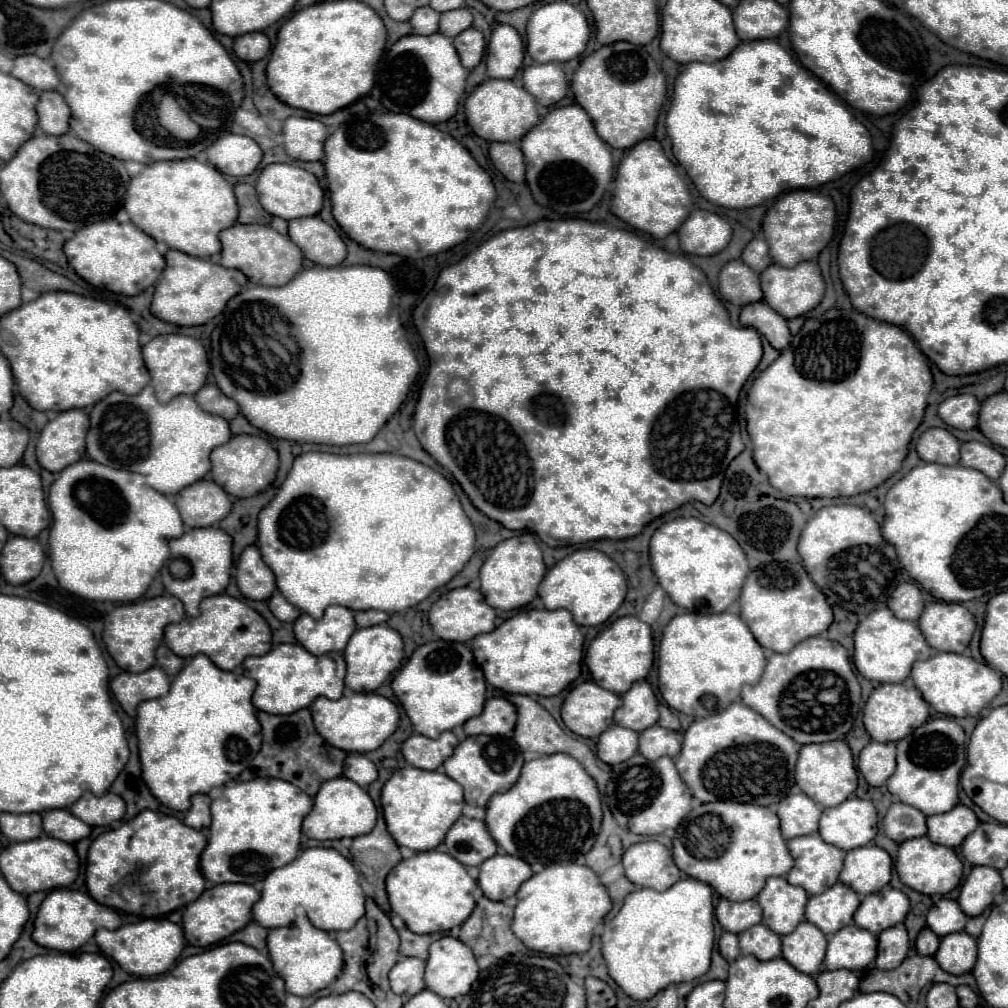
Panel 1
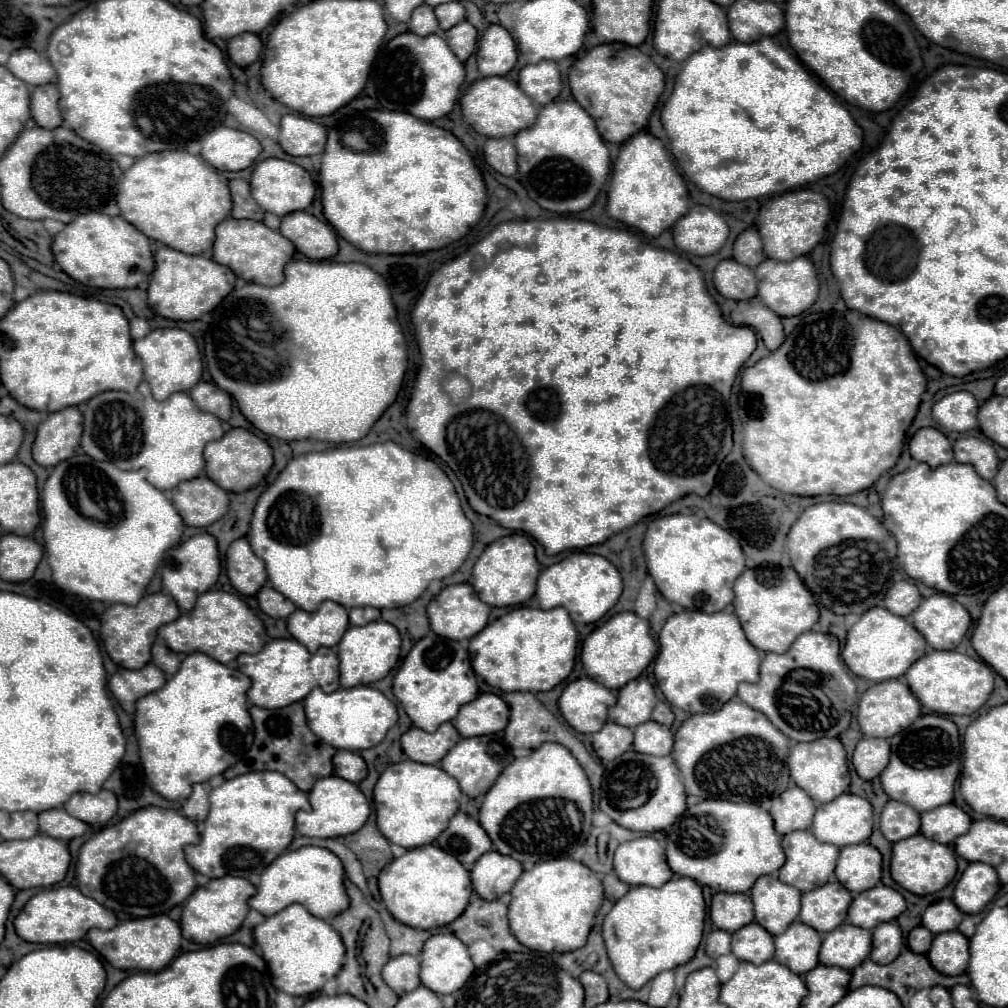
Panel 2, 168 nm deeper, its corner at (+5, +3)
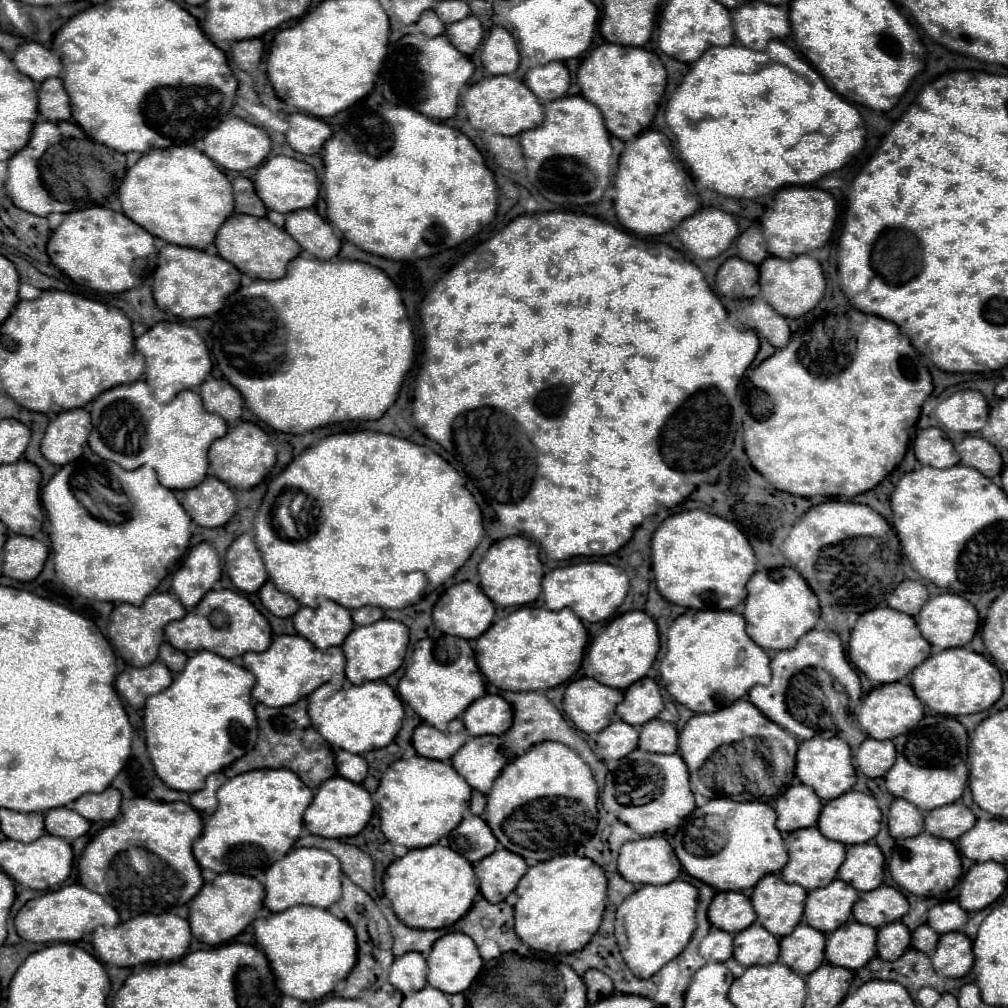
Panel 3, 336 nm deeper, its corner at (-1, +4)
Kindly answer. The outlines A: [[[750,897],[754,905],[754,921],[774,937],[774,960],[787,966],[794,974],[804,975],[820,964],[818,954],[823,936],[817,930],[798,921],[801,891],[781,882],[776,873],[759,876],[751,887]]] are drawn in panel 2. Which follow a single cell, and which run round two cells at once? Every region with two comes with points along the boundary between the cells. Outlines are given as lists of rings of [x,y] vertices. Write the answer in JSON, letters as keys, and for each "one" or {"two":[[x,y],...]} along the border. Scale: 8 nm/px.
{"A":{"two":[[797,921],[793,921],[774,937]]}}

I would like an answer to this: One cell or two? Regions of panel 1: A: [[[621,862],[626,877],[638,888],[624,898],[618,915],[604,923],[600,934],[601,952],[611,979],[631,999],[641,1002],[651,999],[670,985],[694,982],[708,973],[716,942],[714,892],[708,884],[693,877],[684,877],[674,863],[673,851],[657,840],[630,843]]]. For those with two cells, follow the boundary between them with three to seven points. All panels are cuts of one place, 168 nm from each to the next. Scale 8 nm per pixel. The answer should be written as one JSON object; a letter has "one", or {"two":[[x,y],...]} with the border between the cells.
{"A":{"two":[[682,875],[668,888],[661,891],[654,888],[638,887]]}}

